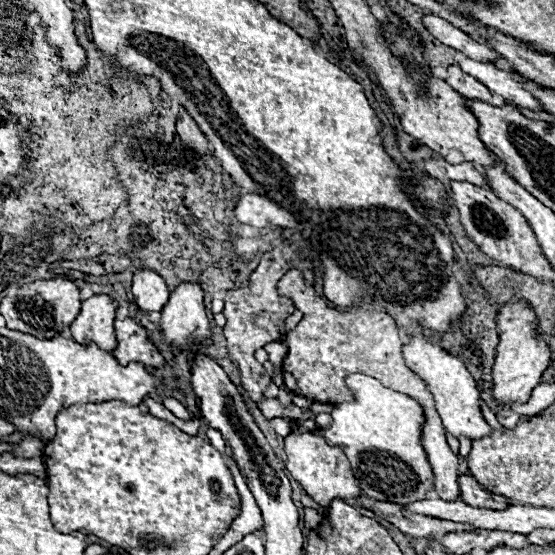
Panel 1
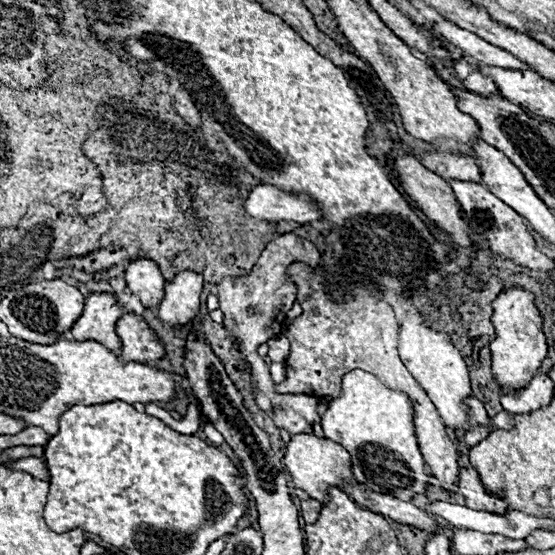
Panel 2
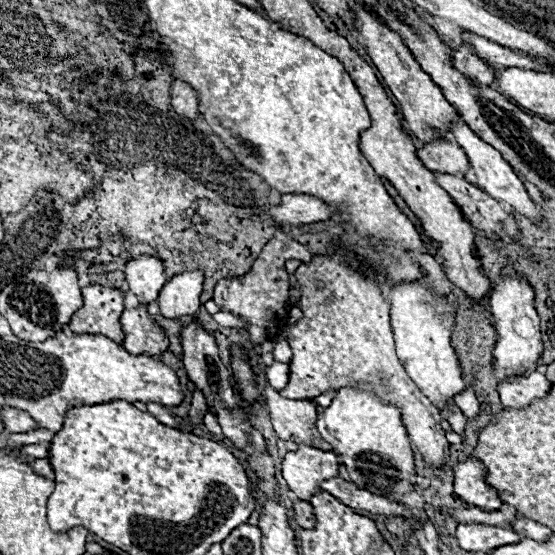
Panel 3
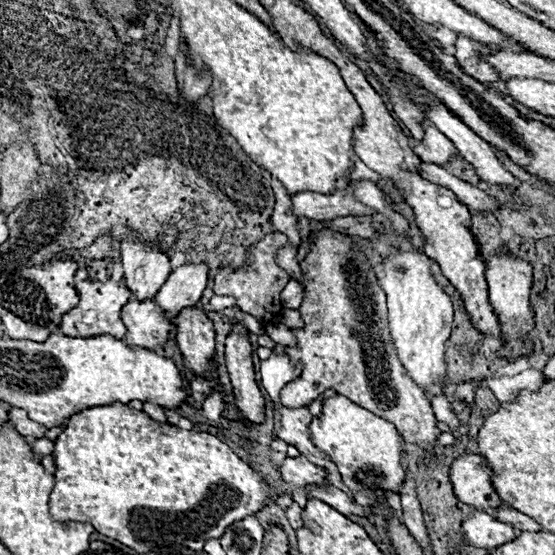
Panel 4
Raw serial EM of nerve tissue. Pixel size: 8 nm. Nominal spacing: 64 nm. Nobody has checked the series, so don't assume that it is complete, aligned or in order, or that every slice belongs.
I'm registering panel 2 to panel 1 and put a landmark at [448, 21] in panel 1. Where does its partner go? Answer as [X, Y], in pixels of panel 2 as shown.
[453, 23]

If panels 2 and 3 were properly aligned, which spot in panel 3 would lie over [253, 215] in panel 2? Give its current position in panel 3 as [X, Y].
[252, 223]

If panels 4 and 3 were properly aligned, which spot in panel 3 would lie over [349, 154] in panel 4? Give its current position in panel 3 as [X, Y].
[352, 155]

